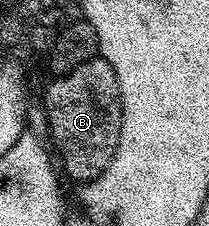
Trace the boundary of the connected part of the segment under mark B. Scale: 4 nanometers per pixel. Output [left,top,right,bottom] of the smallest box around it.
[42,58,122,180]

